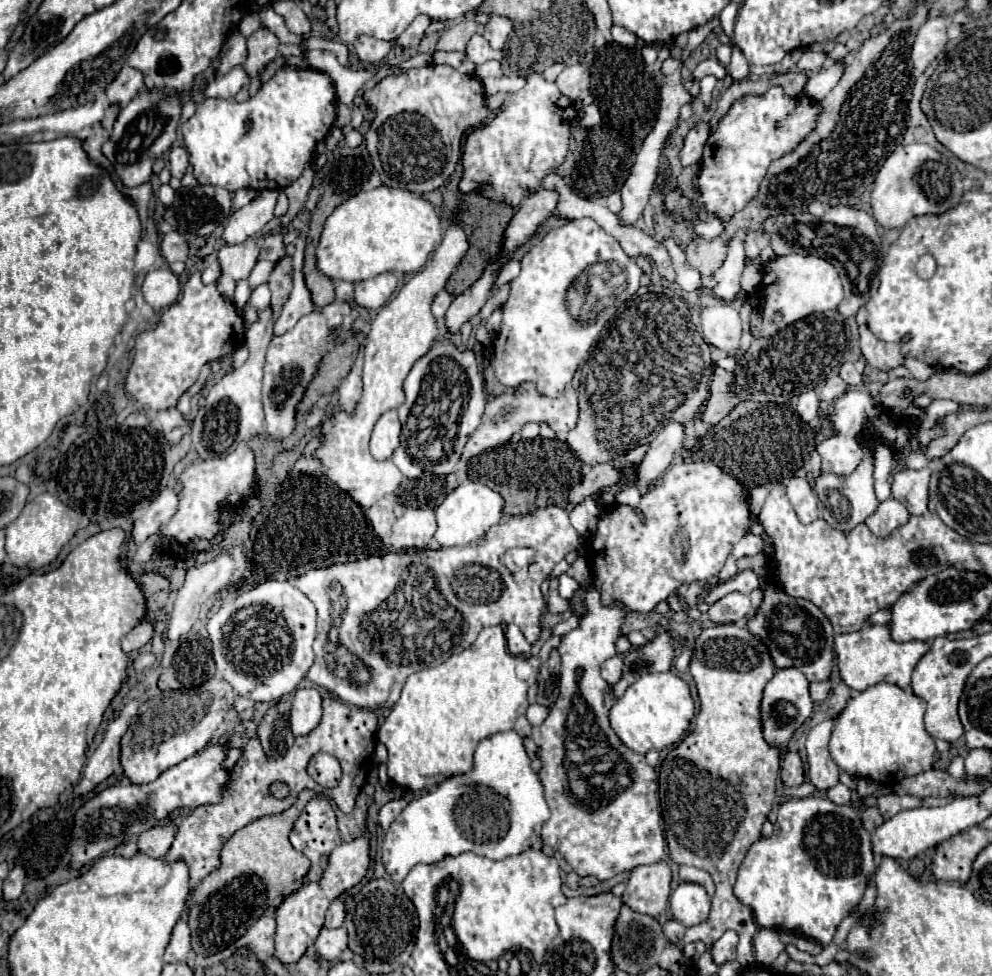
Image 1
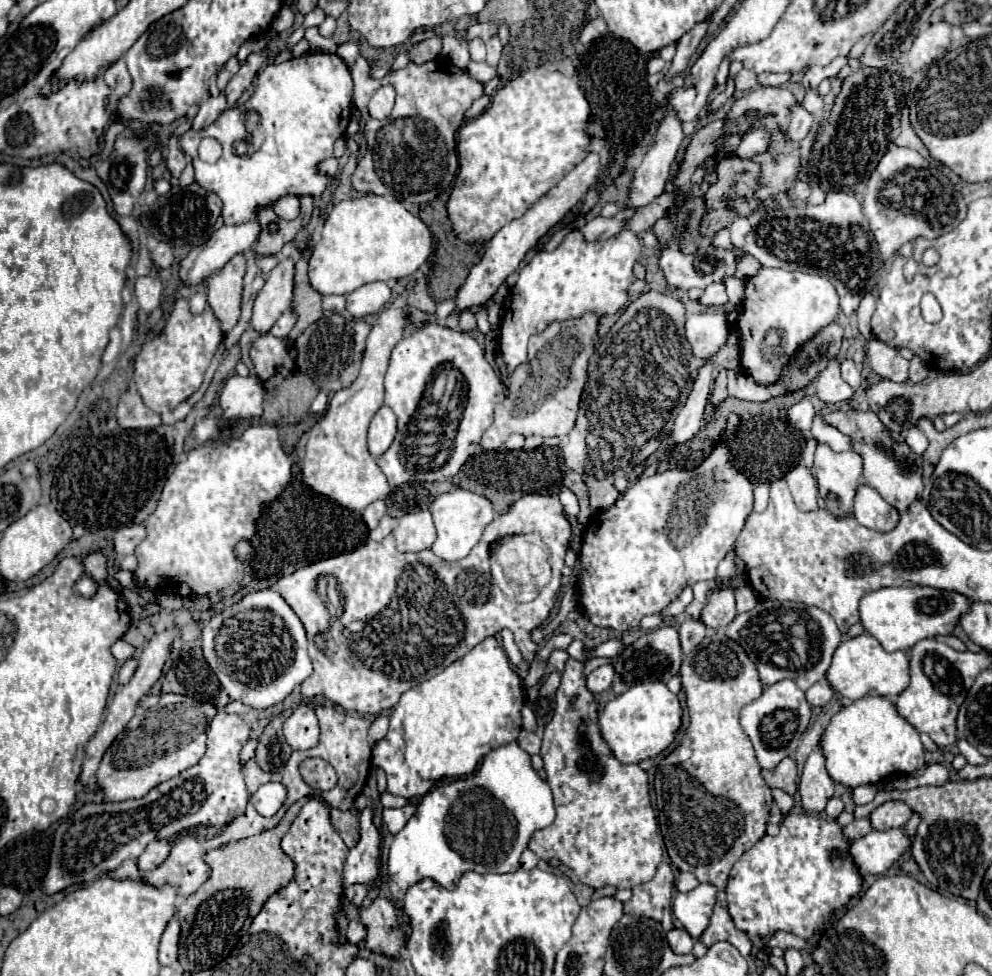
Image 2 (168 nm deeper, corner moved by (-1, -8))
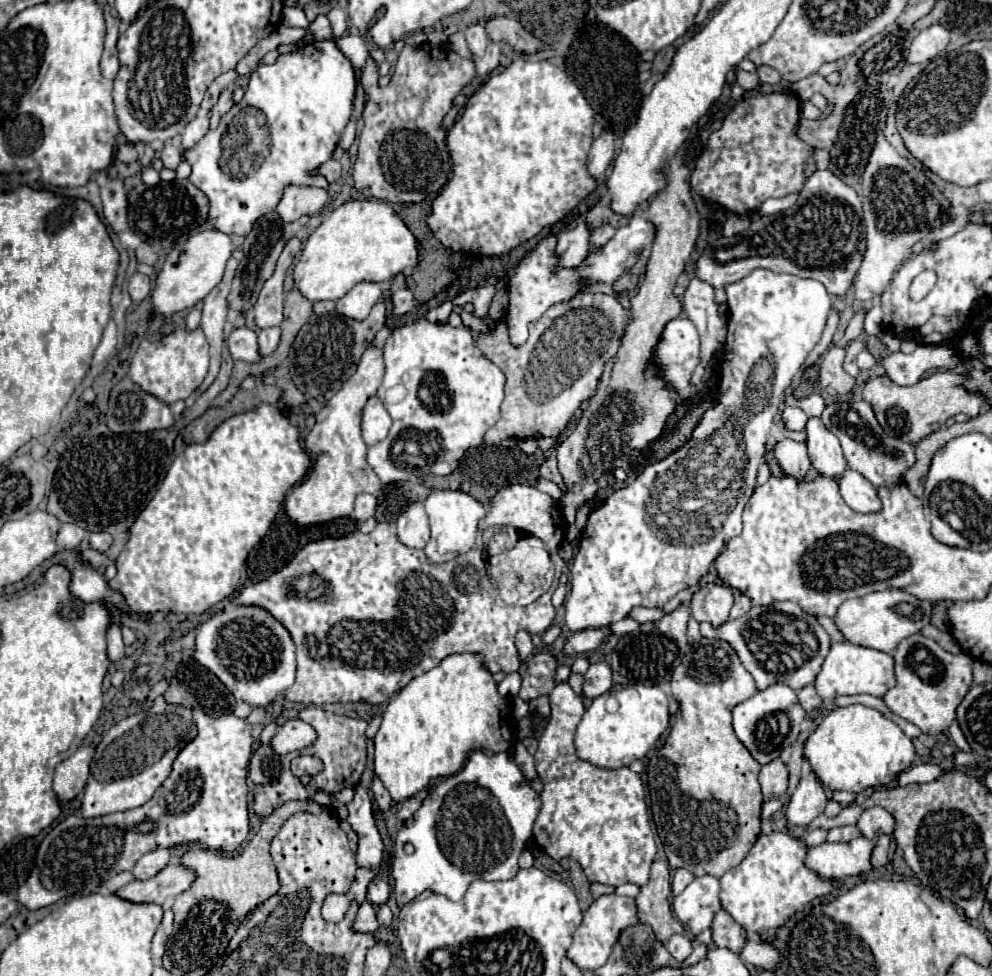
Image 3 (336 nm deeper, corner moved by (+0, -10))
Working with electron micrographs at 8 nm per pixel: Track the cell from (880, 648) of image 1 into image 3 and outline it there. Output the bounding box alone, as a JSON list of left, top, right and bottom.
[814,642,896,698]

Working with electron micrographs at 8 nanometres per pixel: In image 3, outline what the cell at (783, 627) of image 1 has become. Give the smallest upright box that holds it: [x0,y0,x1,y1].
[716,602,830,690]

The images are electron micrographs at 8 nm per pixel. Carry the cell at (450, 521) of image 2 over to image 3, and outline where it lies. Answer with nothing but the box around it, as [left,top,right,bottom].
[424,490,486,564]

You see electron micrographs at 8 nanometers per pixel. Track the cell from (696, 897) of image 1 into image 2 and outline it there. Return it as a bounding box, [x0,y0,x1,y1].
[673,884,717,938]

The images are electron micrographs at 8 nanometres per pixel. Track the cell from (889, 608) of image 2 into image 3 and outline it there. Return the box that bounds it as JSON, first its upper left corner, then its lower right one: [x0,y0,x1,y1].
[834,590,934,654]

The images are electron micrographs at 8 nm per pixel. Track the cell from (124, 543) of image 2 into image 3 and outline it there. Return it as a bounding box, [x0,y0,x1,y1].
[90,532,112,552]

